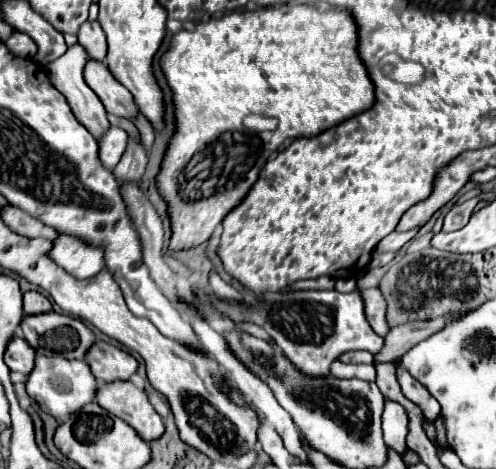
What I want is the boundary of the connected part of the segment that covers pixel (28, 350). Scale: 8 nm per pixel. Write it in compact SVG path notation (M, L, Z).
M13 336L13 340L7 344L5 364L15 372L29 374L33 370L33 362L35 362L33 346L27 344L27 340L23 340L21 336Z

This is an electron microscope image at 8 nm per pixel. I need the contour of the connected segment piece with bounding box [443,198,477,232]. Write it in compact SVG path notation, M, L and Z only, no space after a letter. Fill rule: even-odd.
M473 198L473 200L467 200L467 202L463 202L463 204L453 206L444 218L443 224L445 224L445 226L443 226L443 230L449 232L449 230L459 230L459 228L463 228L463 226L469 222L475 206L477 206L475 198Z

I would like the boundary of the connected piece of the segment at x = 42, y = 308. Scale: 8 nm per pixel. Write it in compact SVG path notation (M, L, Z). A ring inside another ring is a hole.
M25 292L25 300L23 300L23 306L25 306L25 314L45 314L45 312L51 312L53 306L51 302L41 294L41 292Z

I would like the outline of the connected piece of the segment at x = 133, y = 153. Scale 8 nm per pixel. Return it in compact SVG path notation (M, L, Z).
M129 138L129 144L127 144L127 150L125 150L123 158L113 168L113 176L115 176L119 186L129 180L129 182L135 182L141 188L141 176L145 172L145 166L147 166L147 152L145 152L145 148L141 144L135 144Z

